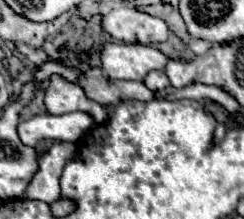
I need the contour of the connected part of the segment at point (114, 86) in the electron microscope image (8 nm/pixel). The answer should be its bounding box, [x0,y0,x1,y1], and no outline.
[79,68,153,108]

